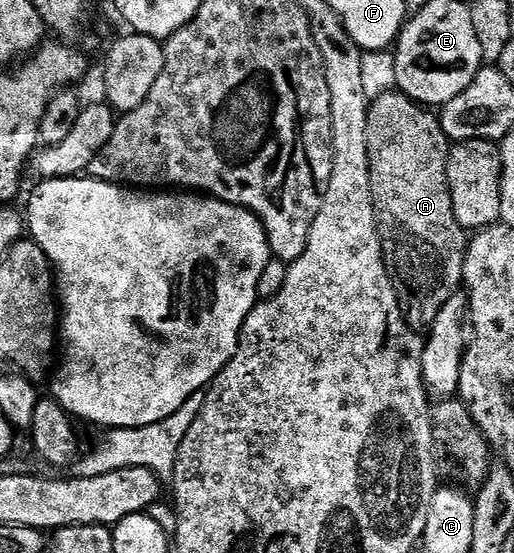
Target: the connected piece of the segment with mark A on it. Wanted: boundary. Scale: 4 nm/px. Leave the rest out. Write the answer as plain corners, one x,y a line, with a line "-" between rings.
393,89
373,98
368,105
368,156
374,213
382,241
384,264
392,278
404,320
411,331
431,331
442,305
461,290
464,281
464,258
468,252
469,232
458,225
448,188
448,152
450,140
439,118
429,108
415,103
409,95

